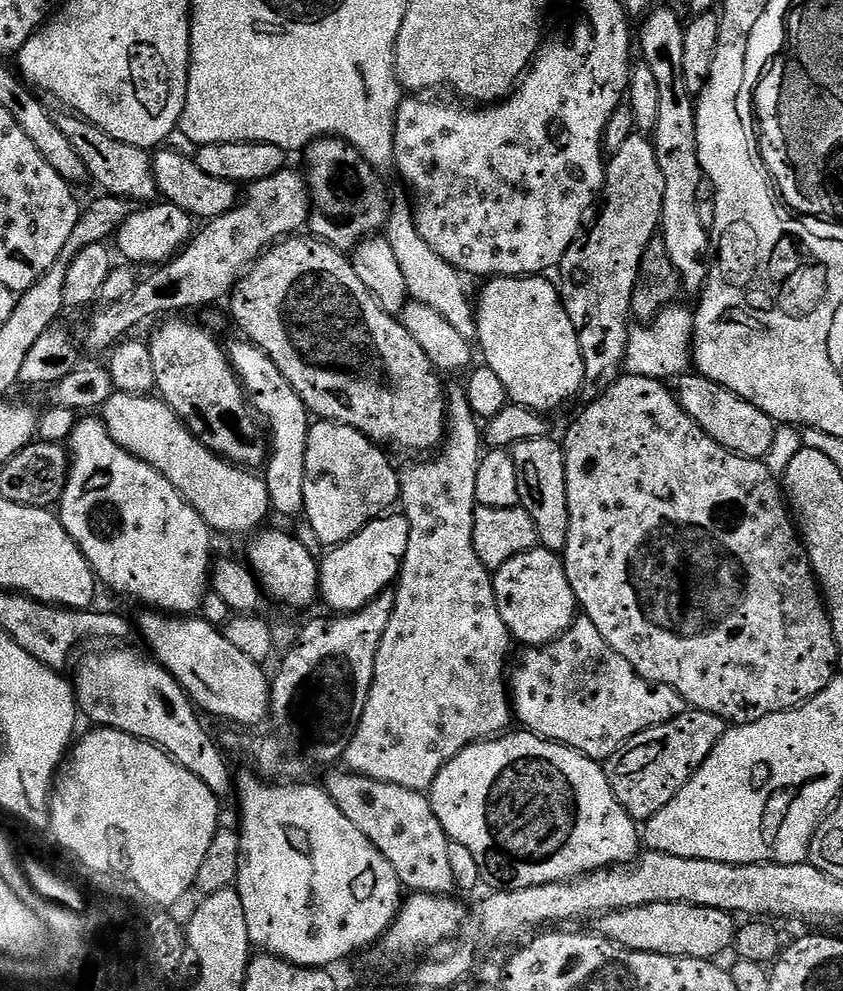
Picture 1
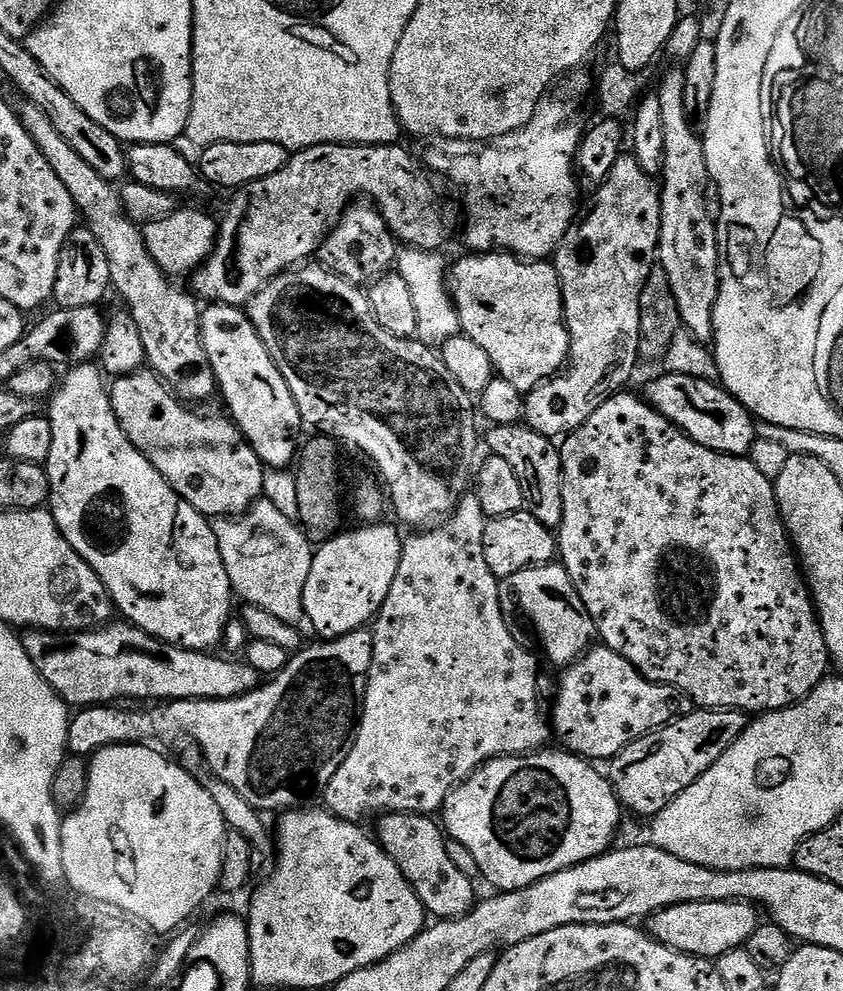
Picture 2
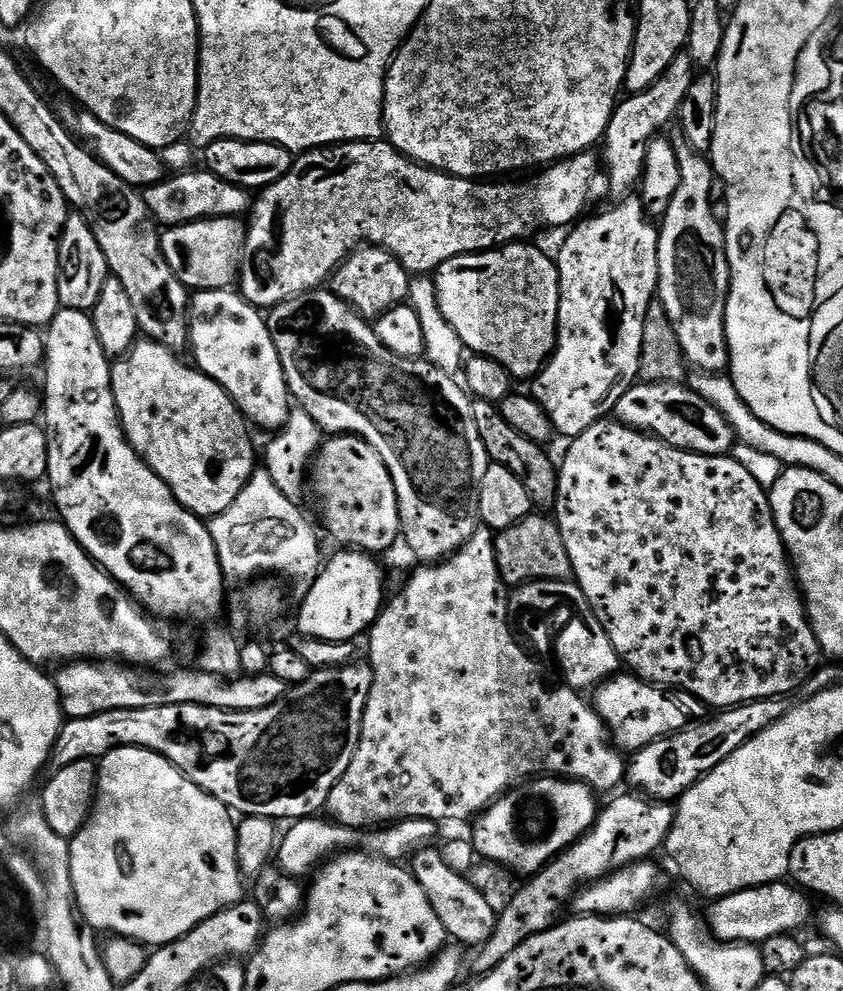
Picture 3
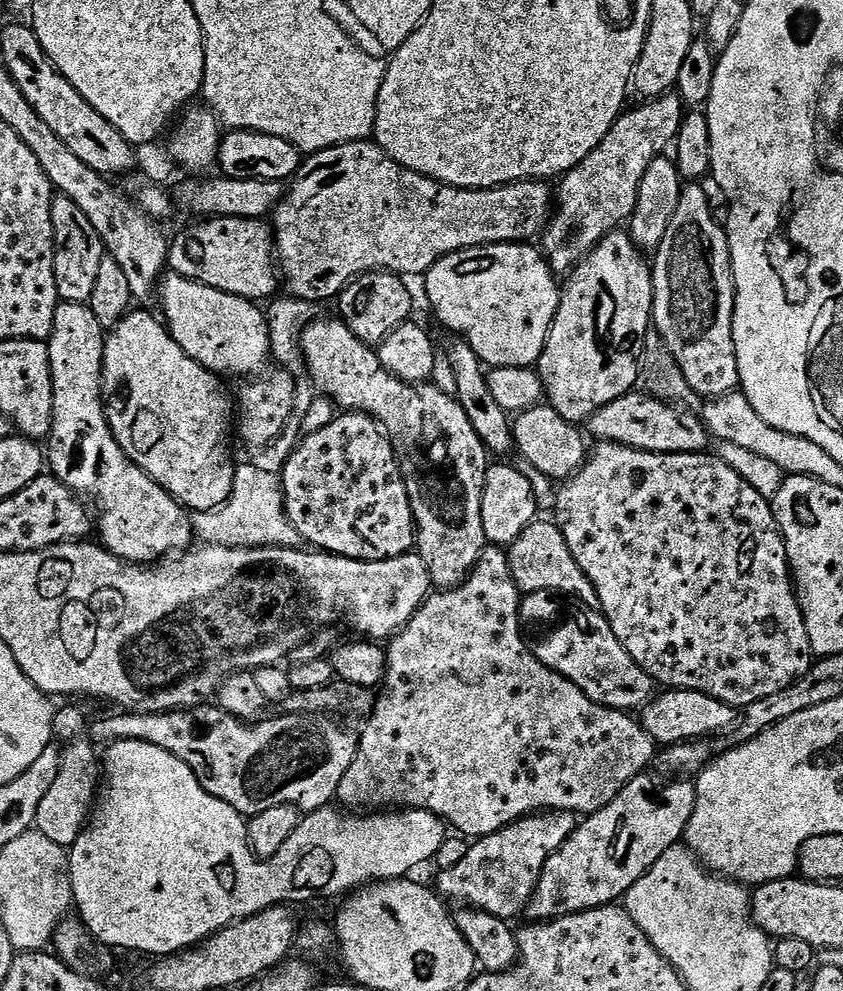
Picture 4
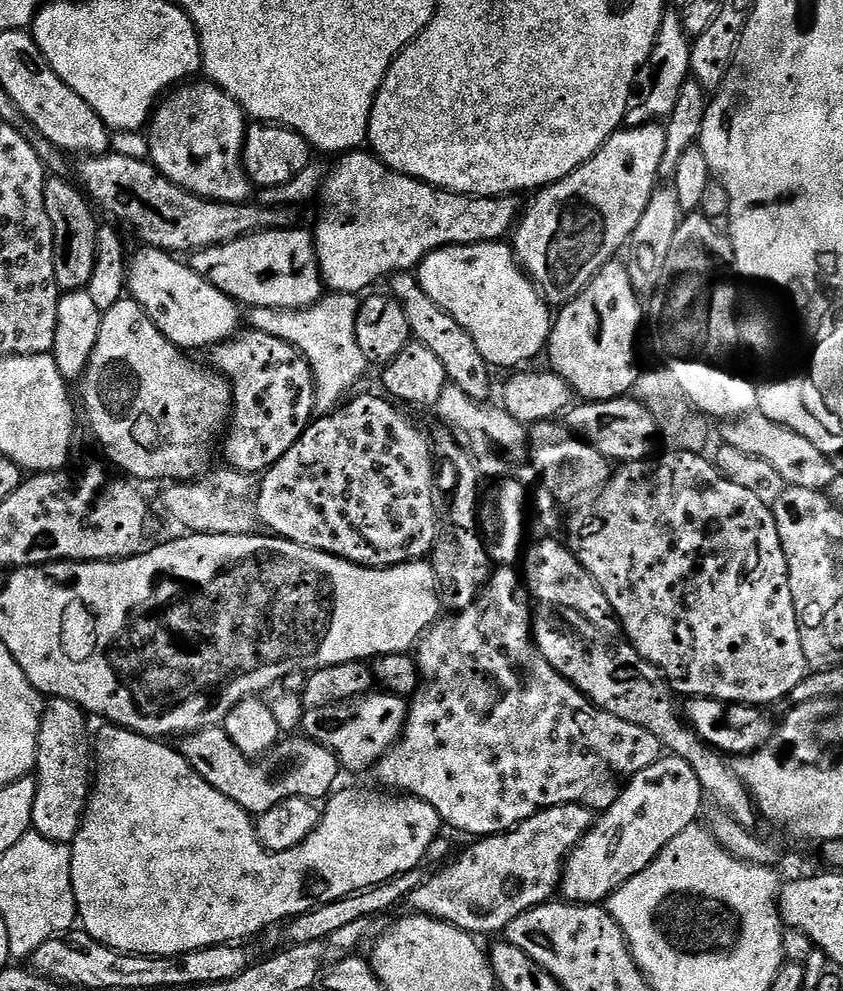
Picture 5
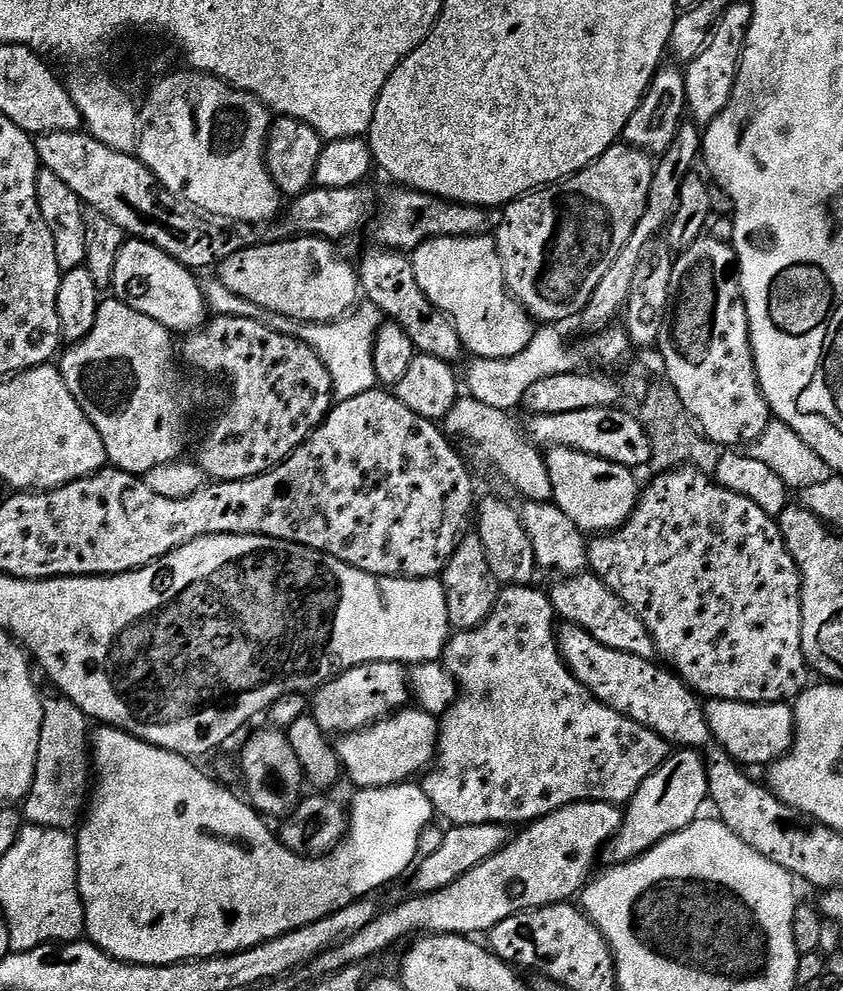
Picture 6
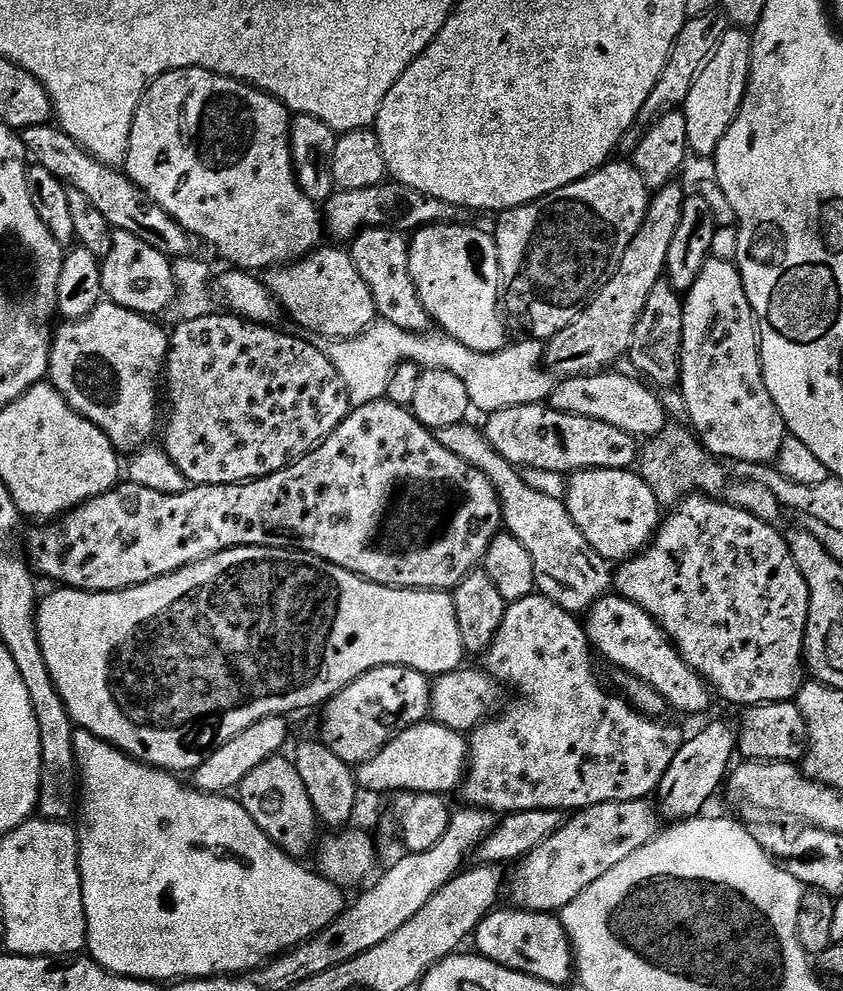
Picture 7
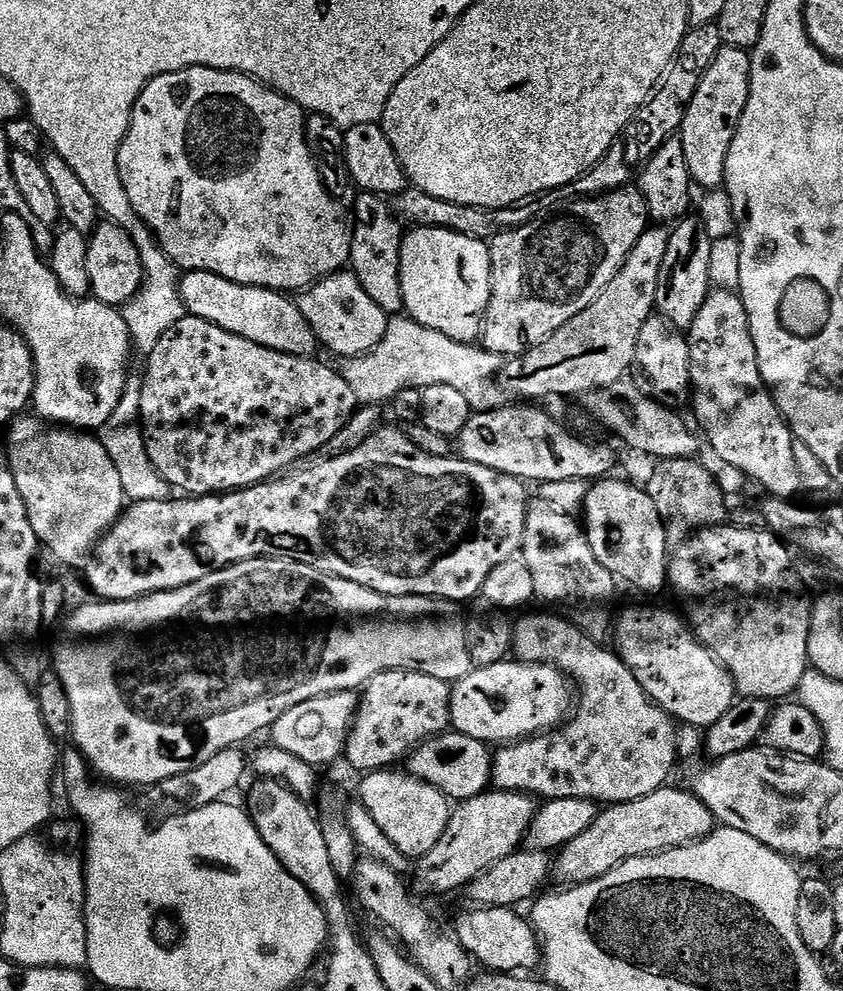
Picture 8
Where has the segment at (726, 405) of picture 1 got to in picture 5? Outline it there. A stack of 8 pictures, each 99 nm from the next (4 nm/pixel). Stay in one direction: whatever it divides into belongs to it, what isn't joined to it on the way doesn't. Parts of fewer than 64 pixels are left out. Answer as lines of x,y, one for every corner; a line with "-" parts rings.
635,398
577,403
568,409
566,424
580,439
601,452
609,462
647,460
653,455
652,447
658,444
656,419

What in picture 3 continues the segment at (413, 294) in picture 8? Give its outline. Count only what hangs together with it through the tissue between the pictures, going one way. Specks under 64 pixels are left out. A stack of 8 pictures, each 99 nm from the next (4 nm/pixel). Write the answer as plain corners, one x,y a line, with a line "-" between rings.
517,242
493,248
490,252
455,256
442,262
434,273
438,306
442,314
446,314
446,322
458,330
458,338
462,338
465,349
469,353
496,360
517,381
535,378
556,348
560,275
555,259
534,245
532,242

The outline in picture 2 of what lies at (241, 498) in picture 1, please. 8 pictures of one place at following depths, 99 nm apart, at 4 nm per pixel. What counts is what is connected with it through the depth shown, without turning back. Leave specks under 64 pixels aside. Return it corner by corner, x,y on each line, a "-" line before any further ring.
141,370
121,376
111,385
112,409
130,442
166,478
168,485
176,491
194,510
209,518
231,518
248,511
257,500
265,495
263,476
266,465
248,445
240,428
227,415
203,416
191,412
189,405
151,370

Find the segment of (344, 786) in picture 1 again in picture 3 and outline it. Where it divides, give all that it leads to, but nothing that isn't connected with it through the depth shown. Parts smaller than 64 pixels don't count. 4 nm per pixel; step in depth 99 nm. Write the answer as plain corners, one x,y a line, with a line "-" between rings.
424,846
413,852
410,857
410,871
412,877
422,886
422,890
426,890
426,898
430,898
430,906
434,906
438,922
442,922
442,926
453,941
458,940
456,942
462,946
465,946
464,944
479,946
487,942
490,934
494,934
497,909
495,907
492,909
489,897
479,892
465,873
450,870
450,866
442,862
439,847

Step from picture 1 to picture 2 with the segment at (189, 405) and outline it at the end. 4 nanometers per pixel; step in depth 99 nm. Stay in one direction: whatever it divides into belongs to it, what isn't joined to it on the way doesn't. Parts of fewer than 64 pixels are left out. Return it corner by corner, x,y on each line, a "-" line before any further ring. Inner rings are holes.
21,99
14,111
26,134
42,150
50,170
62,178
62,186
70,190
74,198
76,211
83,223
92,231
94,238
102,242
106,250
106,262
110,262
112,288
122,299
128,300
127,311
131,312
134,322
138,322
138,331
142,334
142,346
146,346
146,364
155,372
181,401
204,400
211,392
217,391
216,376
208,365
206,350
202,342
200,329
201,305
195,295
175,288
173,281
154,262
146,242
141,225
135,224
125,216
120,207
120,194
113,181
102,178
93,168
71,148
70,142
54,130
50,118
34,106
34,102
-
113,188
113,189
112,189
-
172,283
172,284
171,284
-
188,295
188,296
187,296
-
197,304
197,305
196,305

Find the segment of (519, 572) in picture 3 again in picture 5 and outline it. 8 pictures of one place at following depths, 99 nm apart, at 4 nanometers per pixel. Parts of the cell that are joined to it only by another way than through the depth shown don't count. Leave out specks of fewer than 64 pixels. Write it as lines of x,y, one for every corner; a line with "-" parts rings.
540,540
537,544
529,543
522,556
522,575
524,585
528,588
528,595
540,604
554,604
556,606
570,606
586,618
593,626
598,626
602,634
614,637
621,635
620,619
614,614
614,606
610,606
610,598
594,582
590,570
578,562
578,558
570,551
567,543
556,540

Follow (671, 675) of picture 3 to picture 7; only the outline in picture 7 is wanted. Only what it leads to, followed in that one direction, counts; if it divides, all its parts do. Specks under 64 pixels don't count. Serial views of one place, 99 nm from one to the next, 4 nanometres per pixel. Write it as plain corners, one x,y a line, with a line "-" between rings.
693,494
690,496
684,497
679,504
675,505
671,509
672,512
663,517
662,523
659,528
656,529
656,534
652,538
651,544
648,545
644,551
640,552
639,555
633,556
631,560
623,561
615,569
614,572
614,588
619,595
625,596
630,602
634,602
638,606
642,606
642,610
646,610
646,614
650,614
660,623
661,630
664,631
666,635
670,637
672,643
676,645
678,651
680,651
680,657
686,661
697,674
699,674
704,681
708,683
709,689
717,697
720,696
724,700
729,700
732,704
744,704
743,706
755,706
758,704
779,704
781,702
792,702
799,697
800,689
804,687
806,683
806,661
804,658
804,631
808,625
808,607
810,606
810,590
808,589
808,583
806,578
802,578
802,570
798,570
798,566
794,562
794,558
790,554
788,549
787,539
782,535
780,536
779,527
767,524
766,521
760,521
758,517
755,517
754,514
747,512
745,509
739,508
738,506
730,505
725,503
723,499
713,498
711,496
706,496
703,494

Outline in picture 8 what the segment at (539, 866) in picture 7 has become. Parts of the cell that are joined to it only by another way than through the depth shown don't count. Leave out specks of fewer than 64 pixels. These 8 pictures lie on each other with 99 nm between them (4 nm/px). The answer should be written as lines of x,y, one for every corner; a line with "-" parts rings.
665,786
646,794
646,798
634,798
630,802
607,805
597,815
594,826
584,831
574,842
555,853
552,876
557,885
585,884
594,878
602,878
622,862
639,856
654,856
669,848
682,848
705,840
714,831
712,812
691,791

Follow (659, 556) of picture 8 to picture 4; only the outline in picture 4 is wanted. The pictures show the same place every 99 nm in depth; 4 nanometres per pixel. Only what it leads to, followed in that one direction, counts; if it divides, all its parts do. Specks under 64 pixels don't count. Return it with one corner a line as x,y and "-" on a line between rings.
547,402
535,404
525,412
515,413
512,425
512,442
515,451
524,455
524,464
549,476
553,482
563,482
574,475
584,465
586,447
585,433
577,425
566,422
558,410
554,410

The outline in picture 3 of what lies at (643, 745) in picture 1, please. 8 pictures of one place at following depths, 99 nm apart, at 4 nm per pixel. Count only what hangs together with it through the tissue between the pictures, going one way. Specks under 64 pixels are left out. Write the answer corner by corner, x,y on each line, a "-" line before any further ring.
771,696
769,700
752,700
749,704
738,704
734,708
717,711
712,714
716,716
709,715
680,732
673,732
670,736
662,736
653,744
648,744
637,752
631,753
626,764
627,783
629,785
632,783
636,787
633,789
639,790
645,797
651,798
653,801
675,801
683,796
693,784
698,783
707,772
717,768
726,758
730,758
730,754
734,754
734,750
738,750
738,746
742,746
747,740
754,738
762,730
766,730
766,726
778,722
778,718
786,715
793,706
793,701
788,696

